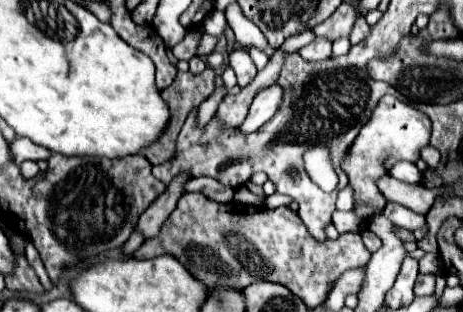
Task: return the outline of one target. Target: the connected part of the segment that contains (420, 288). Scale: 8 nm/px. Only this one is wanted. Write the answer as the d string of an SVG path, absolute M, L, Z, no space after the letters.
M419 275L415 283L415 295L431 295L435 291L435 275Z

